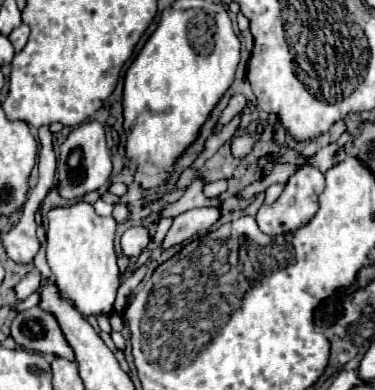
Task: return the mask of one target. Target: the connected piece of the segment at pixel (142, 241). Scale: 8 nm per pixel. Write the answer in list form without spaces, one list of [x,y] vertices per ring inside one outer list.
[[[131,227],[121,235],[121,249],[129,259],[139,257],[147,245],[149,245],[149,235],[147,229],[143,227]]]

